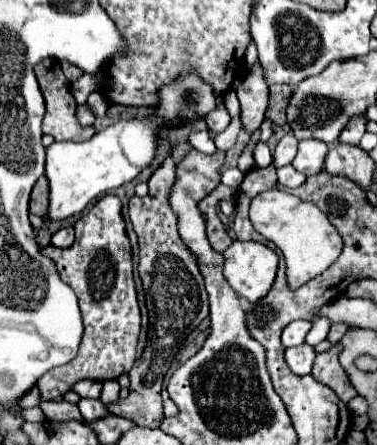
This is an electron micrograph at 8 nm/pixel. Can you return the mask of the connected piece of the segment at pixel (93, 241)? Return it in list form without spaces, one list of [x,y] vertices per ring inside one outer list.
[[[115,195],[101,197],[87,215],[75,221],[75,243],[67,249],[47,245],[43,247],[43,255],[55,259],[61,279],[79,297],[85,323],[85,335],[77,357],[67,365],[55,367],[37,381],[45,401],[59,401],[77,381],[107,381],[127,375],[137,359],[135,349],[141,331],[141,313],[131,271],[131,245],[121,215],[121,199]]]

